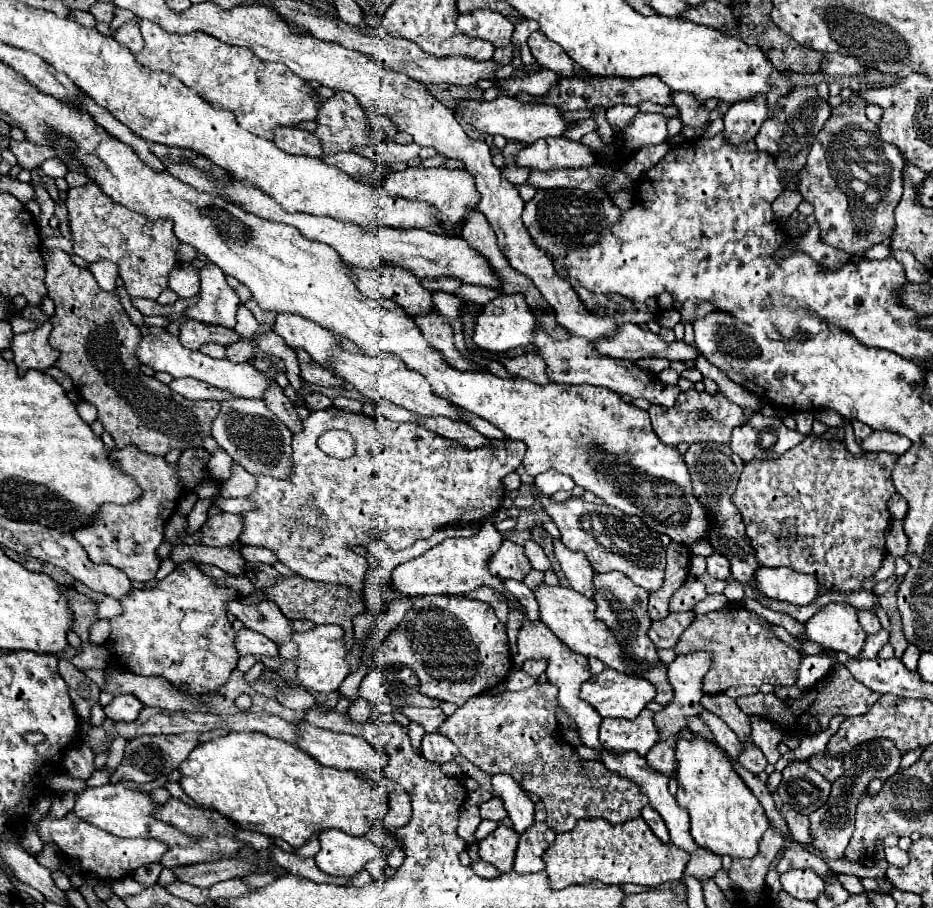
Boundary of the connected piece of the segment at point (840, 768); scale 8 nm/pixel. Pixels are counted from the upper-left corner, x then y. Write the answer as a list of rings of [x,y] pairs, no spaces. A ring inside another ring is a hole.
[[[814,755],[808,759],[808,765],[816,769],[826,781],[838,781],[844,775],[844,765],[840,759],[832,759],[826,755]]]

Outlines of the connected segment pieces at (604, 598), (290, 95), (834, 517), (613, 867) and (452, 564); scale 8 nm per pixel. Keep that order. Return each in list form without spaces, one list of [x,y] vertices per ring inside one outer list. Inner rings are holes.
[[[610,571],[610,573],[594,575],[594,593],[596,593],[594,595],[596,619],[604,621],[608,625],[608,629],[612,629],[612,633],[616,633],[616,639],[620,639],[620,647],[624,649],[624,657],[630,661],[630,665],[634,665],[626,673],[648,679],[656,687],[656,703],[660,703],[660,705],[670,703],[672,687],[666,679],[666,665],[662,665],[662,661],[658,661],[656,647],[652,645],[652,641],[648,641],[648,629],[652,623],[648,617],[648,609],[646,609],[648,591],[634,585],[628,577],[624,577],[624,573]],[[640,665],[648,665],[648,669],[636,669]]]
[[[144,19],[140,21],[140,31],[146,45],[134,55],[138,63],[178,77],[210,105],[230,109],[240,127],[264,139],[272,139],[278,125],[300,125],[304,121],[314,121],[320,105],[326,101],[316,95],[308,81],[296,77],[282,63],[262,61],[248,47],[228,45],[202,31],[186,35],[168,33],[160,25]]]
[[[808,435],[776,459],[752,459],[746,463],[732,501],[742,513],[746,535],[752,541],[758,561],[764,567],[790,567],[816,575],[820,593],[860,591],[862,583],[876,575],[886,557],[884,535],[890,525],[888,499],[894,495],[892,469],[896,461],[898,455],[894,453],[852,455],[844,441]]]
[[[636,817],[620,825],[612,825],[604,819],[578,821],[572,831],[556,835],[554,845],[544,851],[542,861],[546,863],[546,873],[552,889],[586,885],[590,881],[600,881],[604,885],[634,883],[654,887],[672,879],[682,879],[690,857],[682,849],[662,843],[650,831],[646,821]]]
[[[488,521],[480,527],[480,531],[474,537],[444,539],[436,547],[428,549],[424,555],[416,557],[412,561],[400,563],[392,571],[392,587],[402,595],[420,597],[420,595],[458,595],[458,593],[474,591],[480,585],[488,585],[488,587],[502,591],[506,597],[510,597],[514,601],[514,597],[510,593],[506,593],[506,589],[502,587],[500,579],[496,579],[486,567],[488,559],[492,557],[492,553],[496,553],[500,543],[502,543],[502,535],[494,527],[494,523]]]

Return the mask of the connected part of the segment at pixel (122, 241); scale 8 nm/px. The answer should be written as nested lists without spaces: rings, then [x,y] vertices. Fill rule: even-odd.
[[[88,181],[76,189],[68,189],[66,207],[74,233],[74,253],[90,263],[98,259],[114,261],[130,297],[156,301],[158,295],[168,287],[168,273],[176,265],[174,251],[178,249],[180,241],[172,231],[172,221],[152,221],[142,213],[112,201],[94,181]]]

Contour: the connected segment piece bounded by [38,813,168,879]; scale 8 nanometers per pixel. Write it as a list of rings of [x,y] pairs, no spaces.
[[[68,813],[64,819],[44,817],[38,823],[38,833],[40,833],[42,841],[56,843],[64,855],[78,859],[84,871],[94,871],[100,879],[120,879],[124,875],[130,875],[132,871],[136,871],[142,865],[160,863],[162,855],[168,849],[168,845],[164,845],[162,841],[156,841],[156,839],[122,839],[122,837],[110,835],[110,833],[82,821],[80,817],[76,817],[72,813]]]

